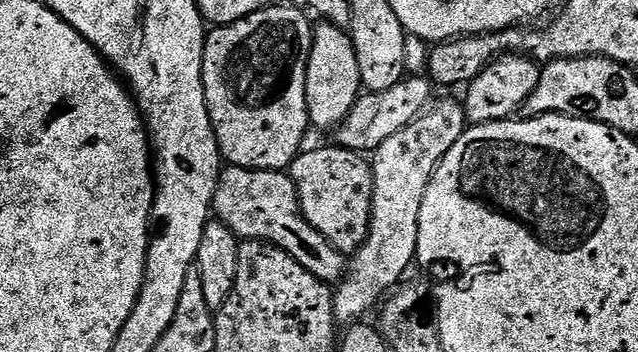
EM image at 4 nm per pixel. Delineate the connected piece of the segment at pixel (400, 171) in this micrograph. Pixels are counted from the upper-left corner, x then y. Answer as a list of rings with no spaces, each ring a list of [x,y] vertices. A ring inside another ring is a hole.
[[[438,101],[421,113],[404,131],[396,131],[380,143],[380,147],[372,154],[372,199],[370,200],[370,230],[348,261],[348,272],[341,281],[337,282],[334,294],[334,319],[335,322],[354,323],[370,308],[377,306],[403,280],[406,268],[415,264],[418,256],[418,236],[420,235],[420,203],[424,203],[424,191],[428,191],[428,183],[434,174],[434,168],[452,151],[456,139],[465,133],[468,128],[466,110],[463,102]]]

